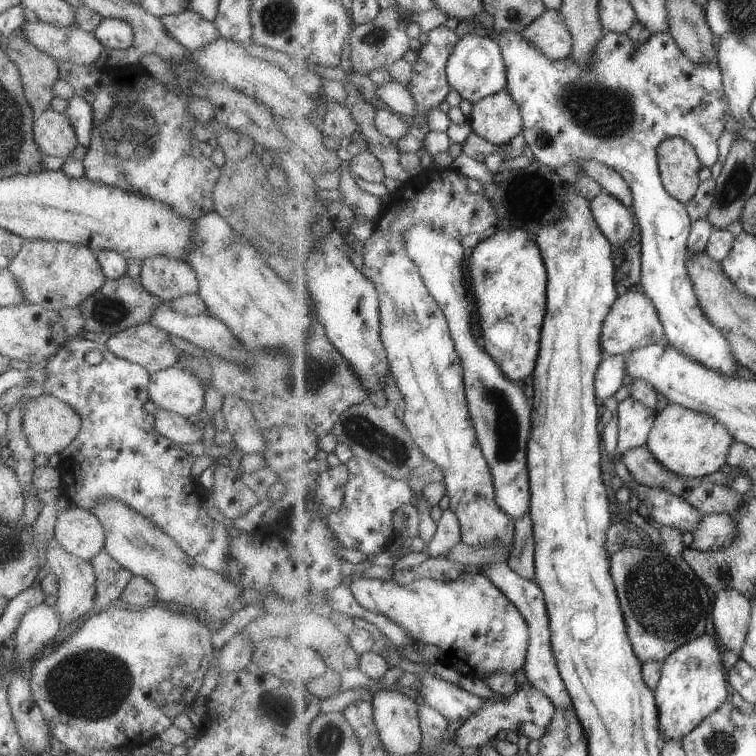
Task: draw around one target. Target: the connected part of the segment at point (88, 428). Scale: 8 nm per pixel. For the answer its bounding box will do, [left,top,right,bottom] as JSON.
[40,336,231,572]

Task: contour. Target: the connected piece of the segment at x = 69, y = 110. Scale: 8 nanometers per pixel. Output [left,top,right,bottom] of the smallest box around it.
[62,95,93,148]

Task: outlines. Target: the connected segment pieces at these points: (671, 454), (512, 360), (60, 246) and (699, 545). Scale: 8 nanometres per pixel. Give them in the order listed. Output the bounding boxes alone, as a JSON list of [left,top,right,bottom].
[[647,403,735,478],[468,230,548,379],[7,240,105,312],[689,514,736,551]]

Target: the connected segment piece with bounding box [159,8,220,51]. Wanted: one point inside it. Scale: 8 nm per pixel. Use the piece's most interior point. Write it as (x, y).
(191, 31)

